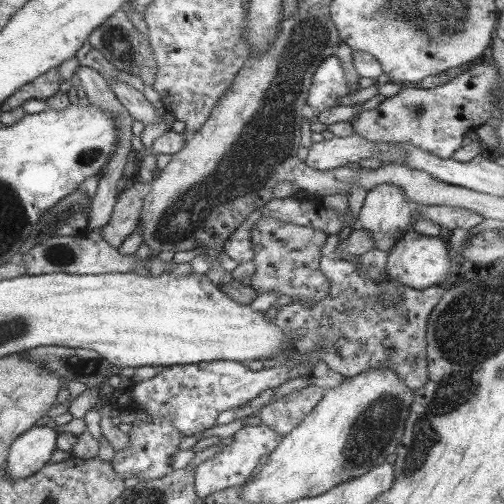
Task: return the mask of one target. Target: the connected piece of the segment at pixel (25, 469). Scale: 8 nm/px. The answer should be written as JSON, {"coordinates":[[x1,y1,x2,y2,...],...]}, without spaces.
{"coordinates":[[46,425,21,434,9,449,6,476,10,479,28,478,46,467,57,450,59,436,56,430]]}

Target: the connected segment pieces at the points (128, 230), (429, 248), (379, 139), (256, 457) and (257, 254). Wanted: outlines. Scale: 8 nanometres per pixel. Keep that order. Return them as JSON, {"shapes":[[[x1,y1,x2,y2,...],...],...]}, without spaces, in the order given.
{"shapes":[[[134,182,117,199,113,214,101,234,110,245,118,248,130,236,136,225,143,206,144,198,151,192,151,183]],[[408,230,400,238,400,241,389,252,386,273,394,281,403,285,422,290,428,286,439,285,444,282,452,272,458,270,459,261,452,258,450,248,440,239,440,237,430,237,420,234,417,231]],[[478,63,456,76,452,82,448,79,444,82,444,86,430,86,430,90,404,85,396,95,386,97,378,107,358,113,351,120,354,132,373,143,406,142,438,158,450,159,462,146,464,134,470,128,478,129,487,118,496,114,497,111,484,108,488,108,488,102,494,104,496,94,490,92,500,88,500,78,495,63]],[[264,422,260,425,244,425,242,429,236,431,233,437,234,441,230,445,226,445,220,453,216,453,213,458,202,462,196,468,195,486,197,494,202,500,217,491,242,486,252,477,253,471,260,465,261,459,269,456,283,438]],[[261,218,249,231,256,266,251,286,260,293,272,291,278,296,292,296,296,302,312,300,312,304,328,302,330,280,324,276,319,261,327,234,310,226,286,224,272,218]]]}

